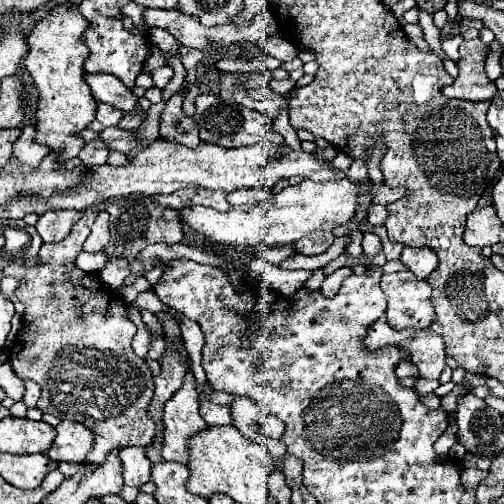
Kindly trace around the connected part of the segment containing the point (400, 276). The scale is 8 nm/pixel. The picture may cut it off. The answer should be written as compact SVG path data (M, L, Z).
M412 271L382 275L380 287L388 297L386 317L390 327L428 327L436 319L430 303L432 287L424 279L412 275Z

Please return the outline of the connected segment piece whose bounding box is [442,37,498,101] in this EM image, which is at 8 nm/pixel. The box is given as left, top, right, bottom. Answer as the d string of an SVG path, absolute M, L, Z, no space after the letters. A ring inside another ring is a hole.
M470 39L462 41L460 45L460 75L450 87L444 87L442 93L446 97L458 97L466 101L490 101L498 89L496 85L488 79L484 61L490 53L490 47L482 43L482 39Z

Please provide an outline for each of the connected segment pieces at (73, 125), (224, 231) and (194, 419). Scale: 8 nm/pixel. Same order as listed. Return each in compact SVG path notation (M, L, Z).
M54 7L54 11L34 27L32 35L28 37L30 51L24 57L24 65L40 93L36 111L36 143L48 145L50 151L64 161L78 157L80 149L86 145L86 141L78 137L78 133L96 119L98 109L98 103L84 81L84 59L88 57L88 47L82 45L82 33L86 31L86 27L88 23L86 19L82 19L76 7Z
M304 179L298 185L288 185L282 193L274 197L270 205L264 207L250 207L250 205L240 205L232 207L226 213L208 209L208 207L192 207L192 209L166 209L164 219L174 219L180 217L186 221L194 231L206 235L214 243L224 243L232 245L236 249L256 249L258 245L266 247L276 247L276 245L290 245L298 241L302 235L310 231L332 231L338 225L348 223L356 207L360 205L360 195L368 195L370 205L390 205L404 195L408 195L406 187L388 187L388 185L374 185L372 181L366 183L354 183L350 179L342 181L330 181L330 183L318 183L312 179Z
M186 373L180 391L164 405L162 421L166 425L162 457L188 465L188 439L208 429L208 423L198 415L196 381L192 373Z

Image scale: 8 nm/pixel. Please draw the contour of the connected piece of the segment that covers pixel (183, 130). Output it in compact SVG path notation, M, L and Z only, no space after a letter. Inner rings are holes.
M178 91L178 93L174 93L174 97L168 99L166 109L160 115L160 137L172 139L172 141L188 145L188 147L196 147L196 143L200 143L198 127L190 117L186 117L182 113L184 97L180 93L184 93L184 91Z

